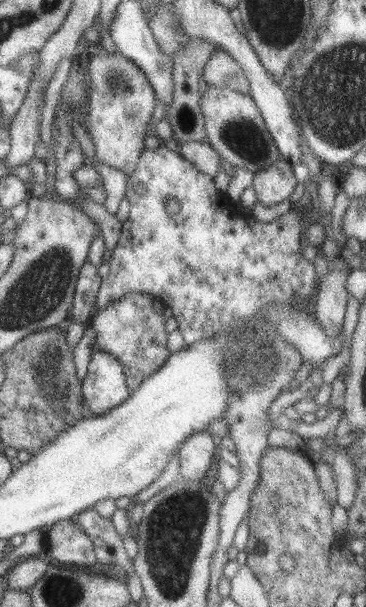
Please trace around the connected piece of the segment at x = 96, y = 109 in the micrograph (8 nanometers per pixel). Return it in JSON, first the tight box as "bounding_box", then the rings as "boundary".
{"bounding_box":[81,49,157,177],"boundary":[[[100,49],[98,54],[91,58],[85,75],[89,83],[89,110],[81,118],[82,126],[91,134],[97,159],[126,171],[131,177],[141,163],[147,123],[154,115],[153,107],[157,95],[153,92],[153,85],[141,67],[118,50],[110,53]]]}

